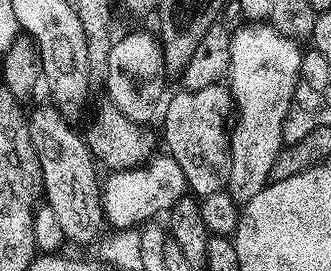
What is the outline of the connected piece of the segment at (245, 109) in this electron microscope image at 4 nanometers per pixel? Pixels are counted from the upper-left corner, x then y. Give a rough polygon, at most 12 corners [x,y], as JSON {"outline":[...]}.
{"outline":[[268,22],[232,33],[227,191],[244,206],[285,144],[303,48]]}

